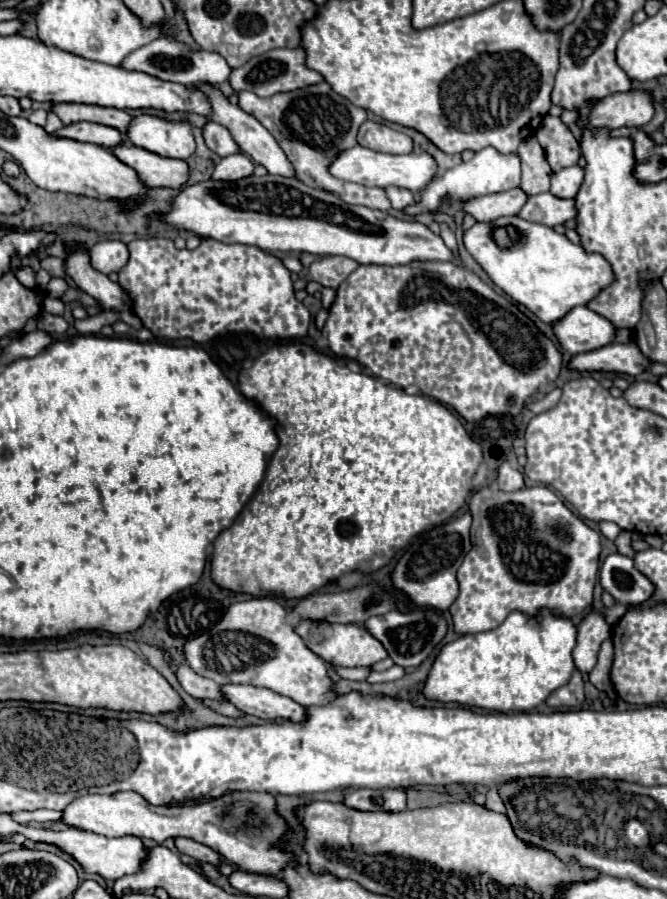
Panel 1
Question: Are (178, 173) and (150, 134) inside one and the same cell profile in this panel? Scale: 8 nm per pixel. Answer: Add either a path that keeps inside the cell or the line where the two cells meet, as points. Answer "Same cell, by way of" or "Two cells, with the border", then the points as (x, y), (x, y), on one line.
Two cells, with the border (126, 140), (160, 156), (186, 161)

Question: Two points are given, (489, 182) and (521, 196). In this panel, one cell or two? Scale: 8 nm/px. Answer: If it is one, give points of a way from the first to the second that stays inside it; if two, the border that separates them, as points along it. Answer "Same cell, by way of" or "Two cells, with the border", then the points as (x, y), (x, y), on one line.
Two cells, with the border (463, 203), (480, 196), (507, 192), (512, 190), (512, 188), (520, 187)

